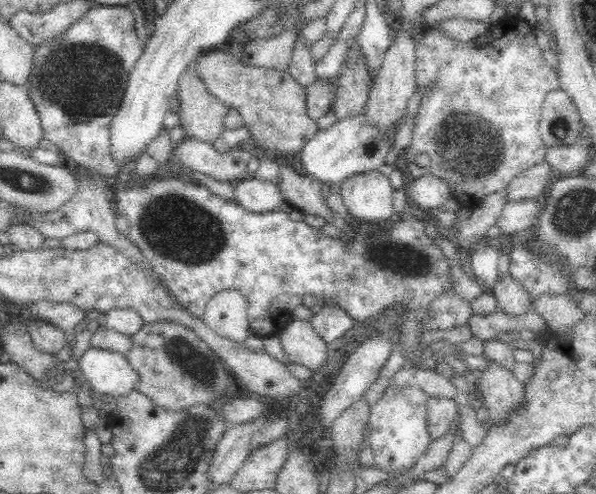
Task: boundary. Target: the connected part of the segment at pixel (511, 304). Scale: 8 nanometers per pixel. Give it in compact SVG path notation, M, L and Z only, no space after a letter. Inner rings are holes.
M508 269L498 283L492 289L497 299L497 308L509 311L510 313L524 313L530 310L530 297L525 285Z

